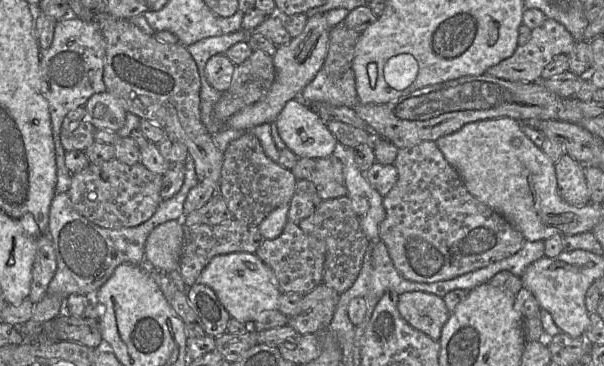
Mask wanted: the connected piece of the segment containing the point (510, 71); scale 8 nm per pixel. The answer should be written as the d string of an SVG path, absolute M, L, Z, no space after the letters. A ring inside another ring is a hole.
M546 19L544 23L531 31L528 42L523 46L517 46L514 53L497 65L487 69L485 74L496 78L512 81L533 83L541 80L541 73L551 60L560 54L568 55L574 48L576 40L571 33L559 22Z

